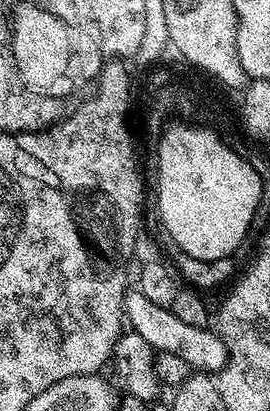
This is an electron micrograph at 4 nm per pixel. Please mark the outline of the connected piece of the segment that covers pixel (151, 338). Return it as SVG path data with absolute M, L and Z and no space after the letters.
M129 288L128 292L124 294L124 316L127 324L132 324L130 325L131 332L146 339L146 342L156 351L178 355L181 359L186 359L186 363L190 363L193 370L216 375L223 369L227 361L224 341L219 332L213 331L211 328L189 327L188 324L182 323L182 319L173 315L171 308L158 306L146 299L146 295L141 293L139 288Z

